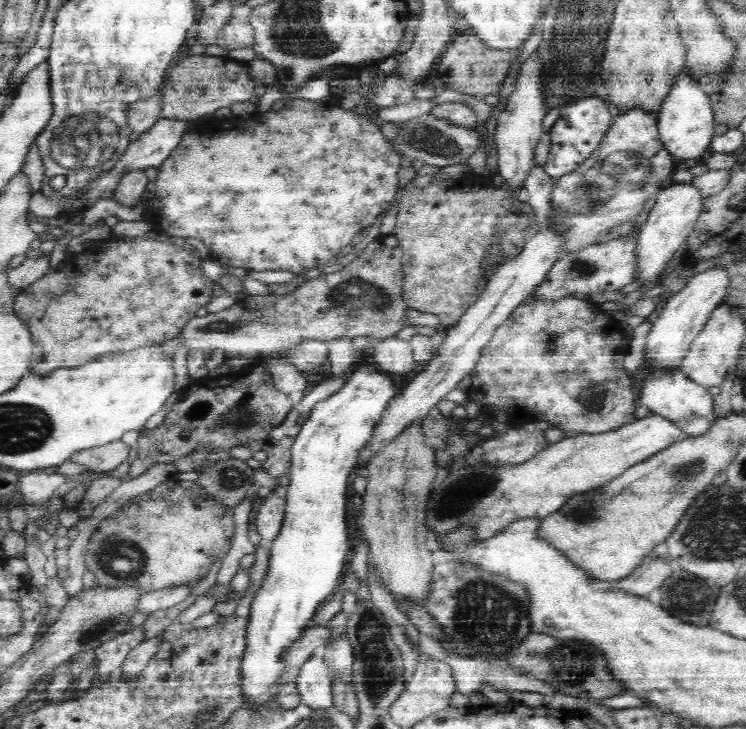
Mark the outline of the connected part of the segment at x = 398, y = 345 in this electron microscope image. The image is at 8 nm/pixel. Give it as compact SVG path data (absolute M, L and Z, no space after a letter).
M393 336L380 339L377 344L371 344L367 353L371 354L373 362L383 371L396 374L406 374L416 365L412 351L407 341Z

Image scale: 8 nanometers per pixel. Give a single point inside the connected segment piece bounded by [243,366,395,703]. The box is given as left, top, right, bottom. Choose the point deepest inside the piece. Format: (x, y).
(309, 559)

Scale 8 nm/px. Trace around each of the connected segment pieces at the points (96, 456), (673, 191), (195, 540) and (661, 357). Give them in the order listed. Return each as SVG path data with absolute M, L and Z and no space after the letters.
M120 439L108 445L74 451L65 458L68 464L84 466L88 473L99 475L115 469L127 460L129 446Z
M675 180L669 186L657 191L656 202L652 206L645 224L641 226L639 234L640 272L636 280L654 282L654 278L662 272L666 262L675 252L681 251L688 234L693 229L698 215L703 209L704 193L694 181Z
M172 475L133 499L124 502L116 512L98 522L96 530L87 536L84 568L105 585L141 584L146 592L176 583L183 583L194 575L206 576L220 554L228 552L235 522L229 507L210 498L204 489L192 480L180 480Z
M714 265L688 278L686 284L669 297L646 337L645 357L655 360L656 365L678 368L692 339L700 332L711 312L727 296L730 286L730 271L726 265Z

